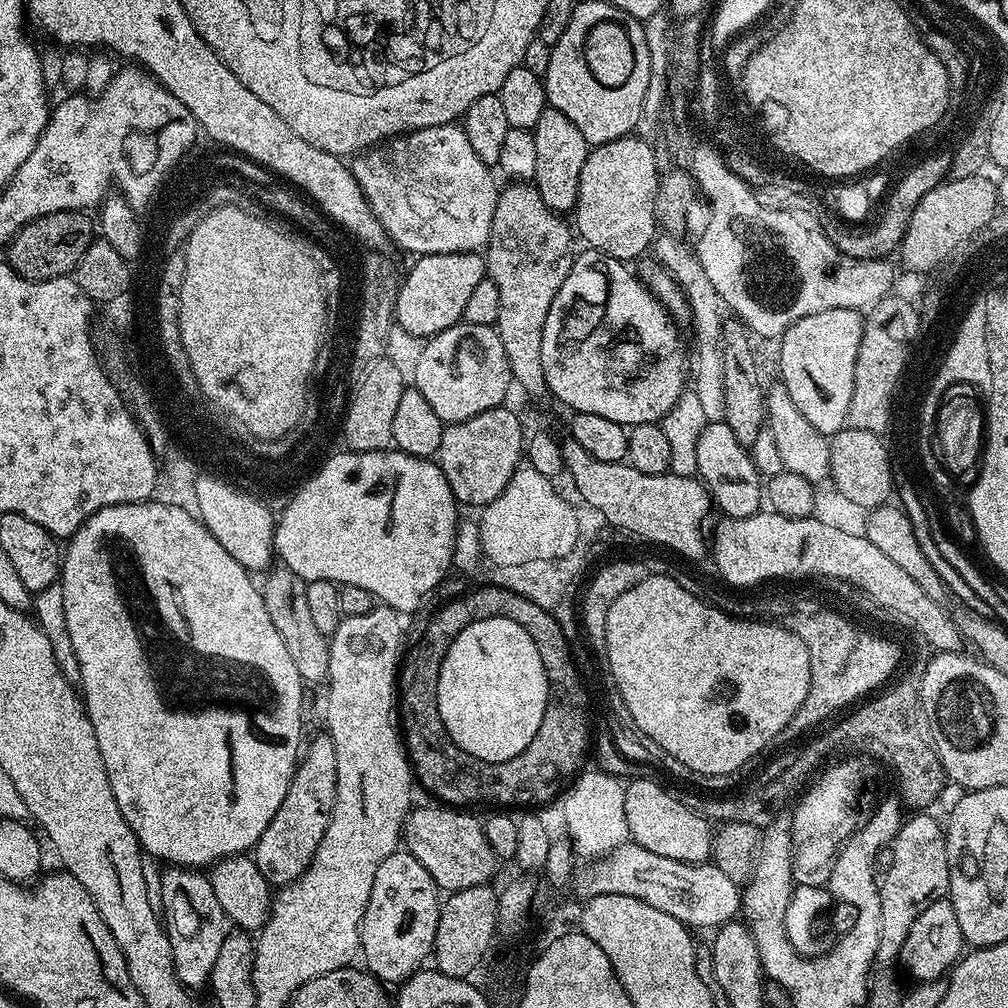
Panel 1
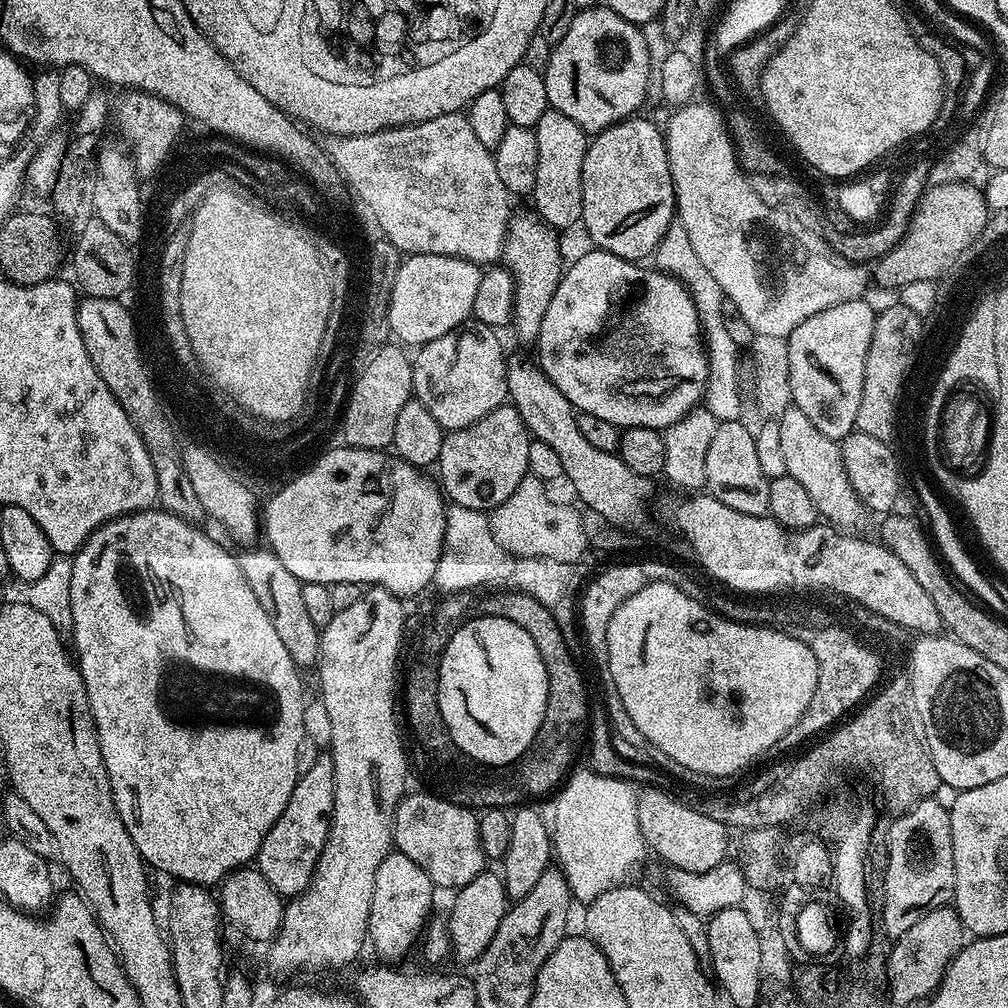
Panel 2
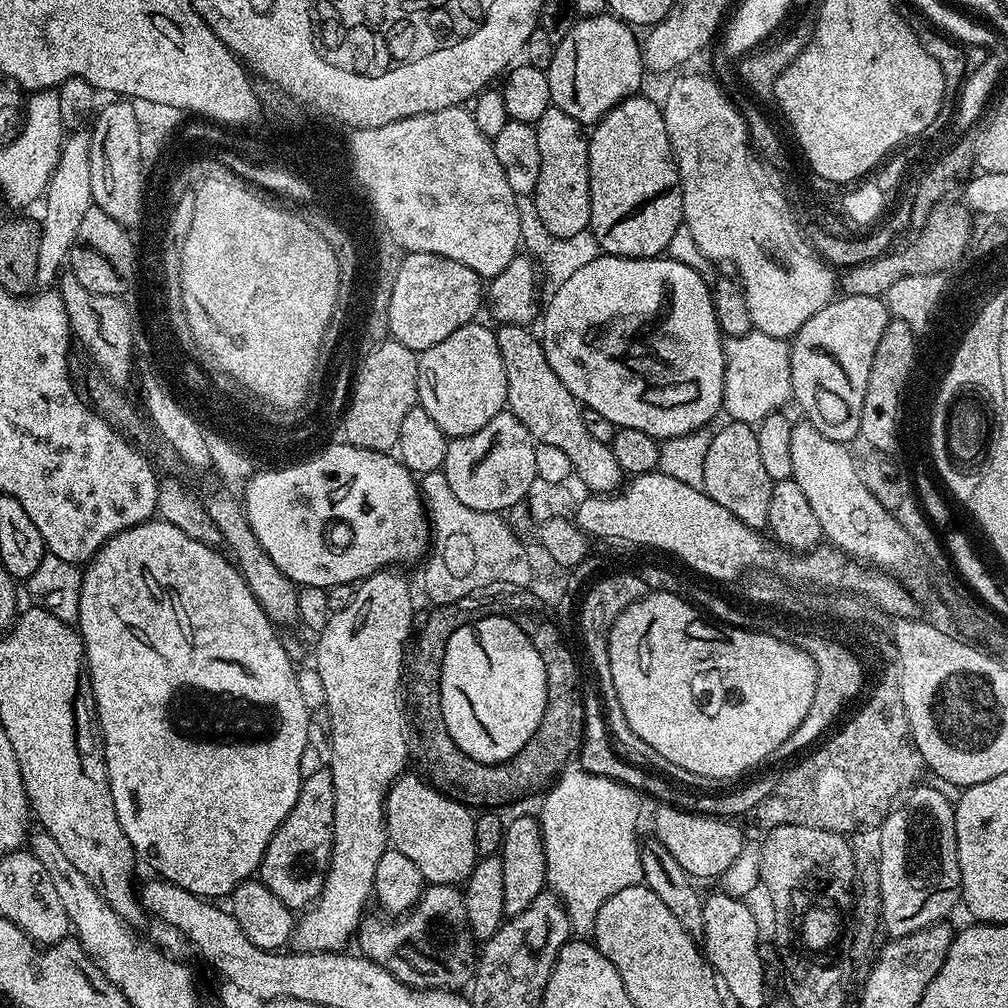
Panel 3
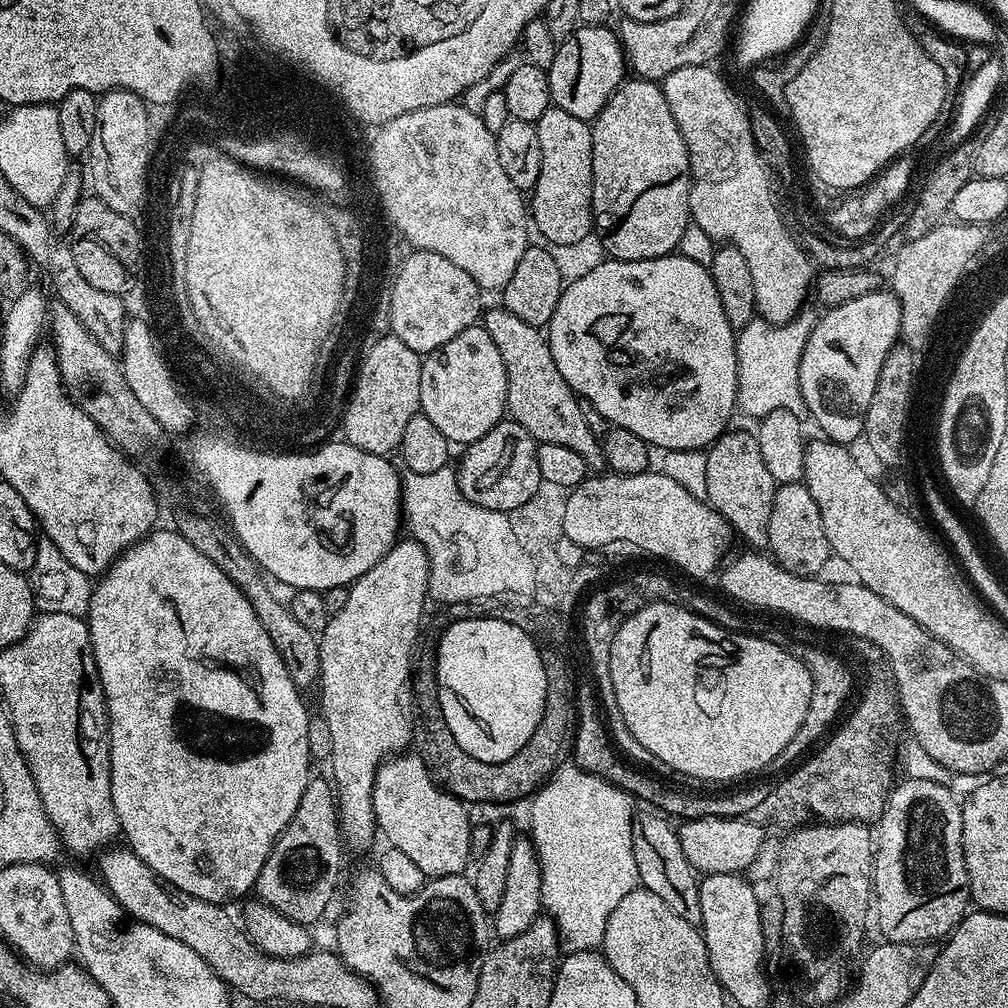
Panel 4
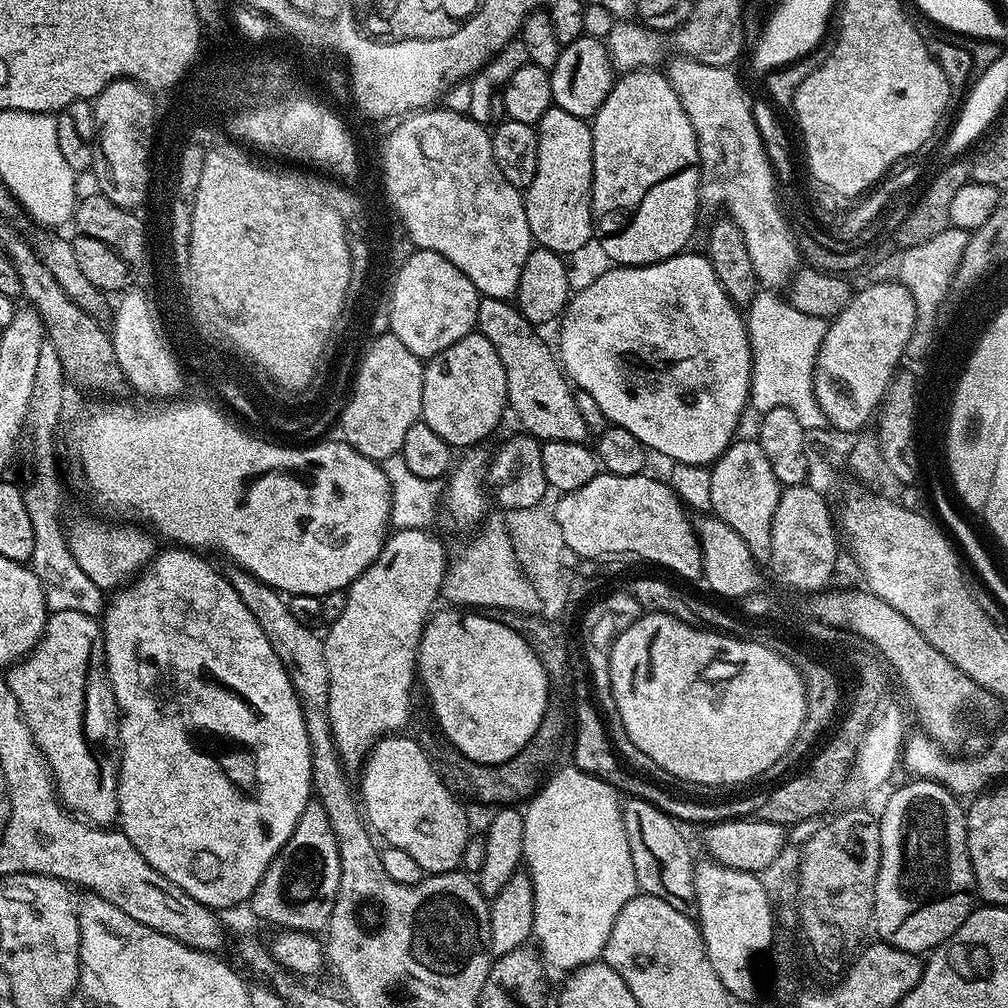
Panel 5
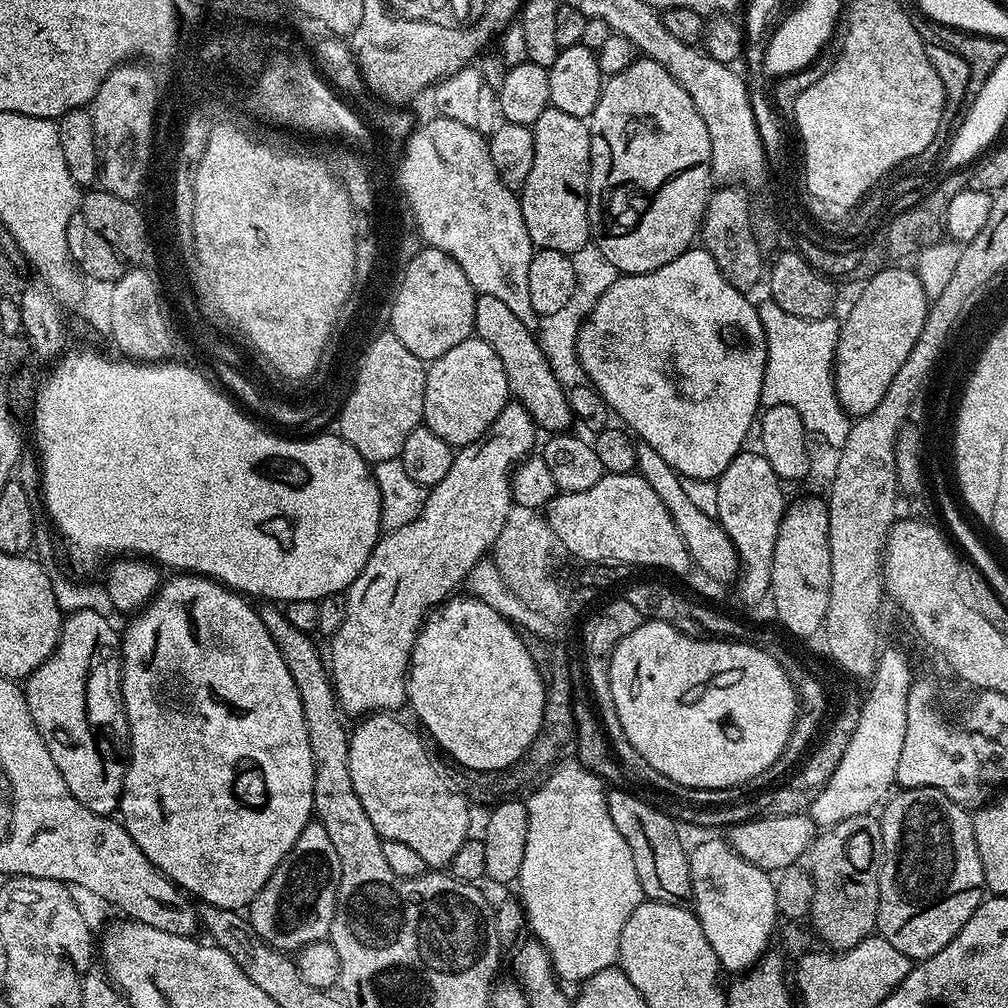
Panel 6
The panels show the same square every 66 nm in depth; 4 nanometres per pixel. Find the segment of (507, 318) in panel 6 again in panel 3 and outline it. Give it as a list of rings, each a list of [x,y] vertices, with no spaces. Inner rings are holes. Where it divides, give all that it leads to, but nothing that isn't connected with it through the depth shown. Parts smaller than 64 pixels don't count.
[[[501,324],[495,329],[498,350],[506,366],[508,379],[507,411],[512,412],[530,430],[537,444],[558,446],[570,458],[575,479],[581,480],[592,494],[612,494],[621,487],[622,473],[611,447],[590,438],[586,422],[582,422],[582,405],[562,386],[558,374],[546,362],[543,343],[522,324]],[[621,479],[621,480],[620,480]]]

